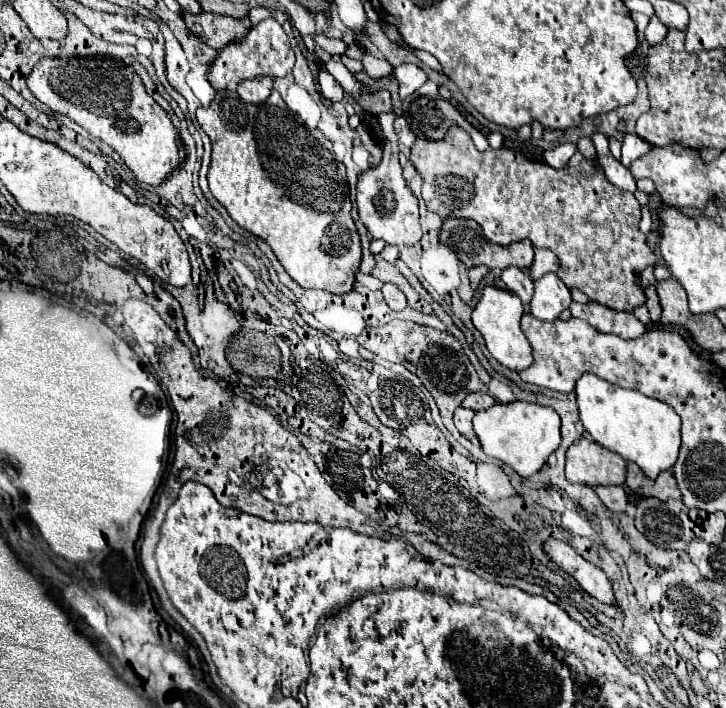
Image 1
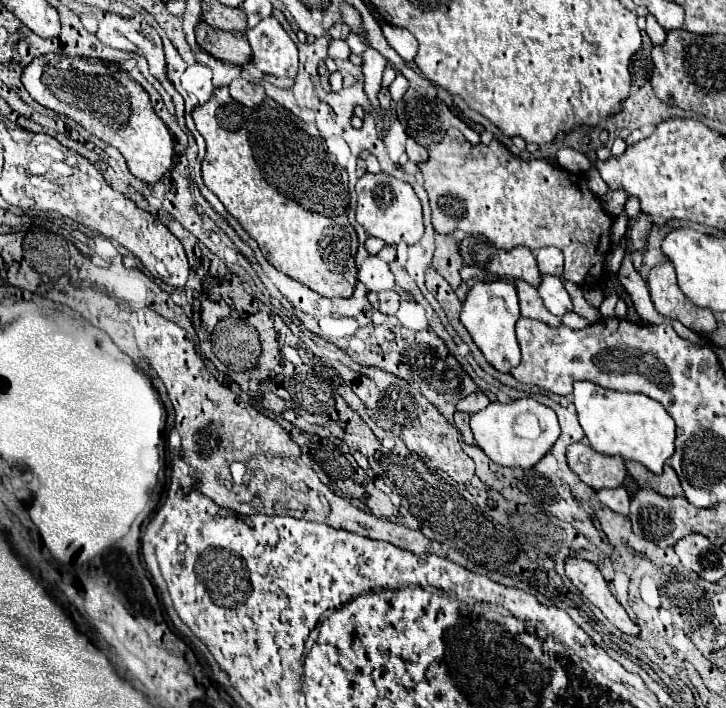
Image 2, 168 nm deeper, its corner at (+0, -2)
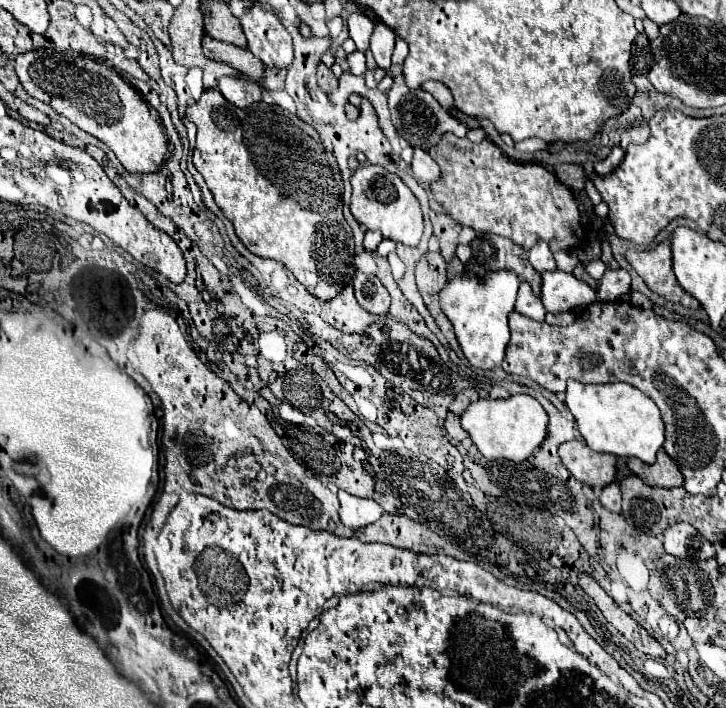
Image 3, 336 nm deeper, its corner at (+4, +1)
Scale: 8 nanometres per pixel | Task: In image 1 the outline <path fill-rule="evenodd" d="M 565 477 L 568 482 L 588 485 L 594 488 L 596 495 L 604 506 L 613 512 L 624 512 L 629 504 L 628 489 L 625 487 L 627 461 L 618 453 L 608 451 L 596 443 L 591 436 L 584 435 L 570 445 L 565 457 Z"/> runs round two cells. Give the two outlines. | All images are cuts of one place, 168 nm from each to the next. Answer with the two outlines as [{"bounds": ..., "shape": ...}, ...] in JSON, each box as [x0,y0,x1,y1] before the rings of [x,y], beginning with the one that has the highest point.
[{"bounds":[565,435,627,488],"shape":[[[584,435],[570,445],[565,460],[568,482],[592,488],[625,484],[627,461],[618,453],[596,443],[589,435]]]},{"bounds":[594,486,629,512],"shape":[[[602,486],[594,488],[604,506],[613,512],[624,512],[629,504],[628,489],[623,486]]]}]

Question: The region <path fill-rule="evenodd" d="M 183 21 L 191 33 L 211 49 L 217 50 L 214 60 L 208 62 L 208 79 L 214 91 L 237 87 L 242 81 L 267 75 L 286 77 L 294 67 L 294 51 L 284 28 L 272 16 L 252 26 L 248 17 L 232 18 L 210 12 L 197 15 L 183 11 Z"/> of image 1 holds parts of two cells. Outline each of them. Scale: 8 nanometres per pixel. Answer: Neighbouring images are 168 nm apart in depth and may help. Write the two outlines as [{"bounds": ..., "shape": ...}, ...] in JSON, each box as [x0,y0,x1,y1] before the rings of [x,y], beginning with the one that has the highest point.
[{"bounds":[181,11,252,50],"shape":[[[186,11],[181,14],[187,29],[214,50],[220,50],[231,41],[244,38],[252,28],[252,23],[247,16],[232,18],[210,12],[193,15]]]},{"bounds":[208,16,294,91],"shape":[[[272,16],[252,26],[245,37],[231,41],[217,50],[214,60],[208,62],[208,79],[214,91],[223,91],[237,87],[242,81],[267,75],[269,77],[286,77],[294,67],[294,51],[284,28]]]}]

